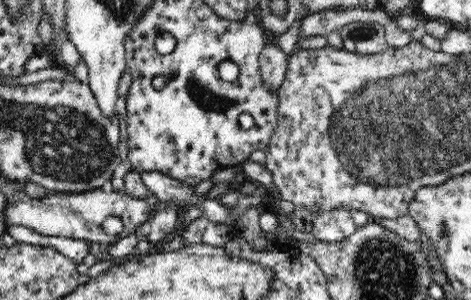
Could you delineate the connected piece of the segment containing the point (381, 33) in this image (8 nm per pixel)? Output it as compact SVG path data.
M353 22L338 30L342 37L343 50L361 54L378 54L389 46L385 27L376 22Z

